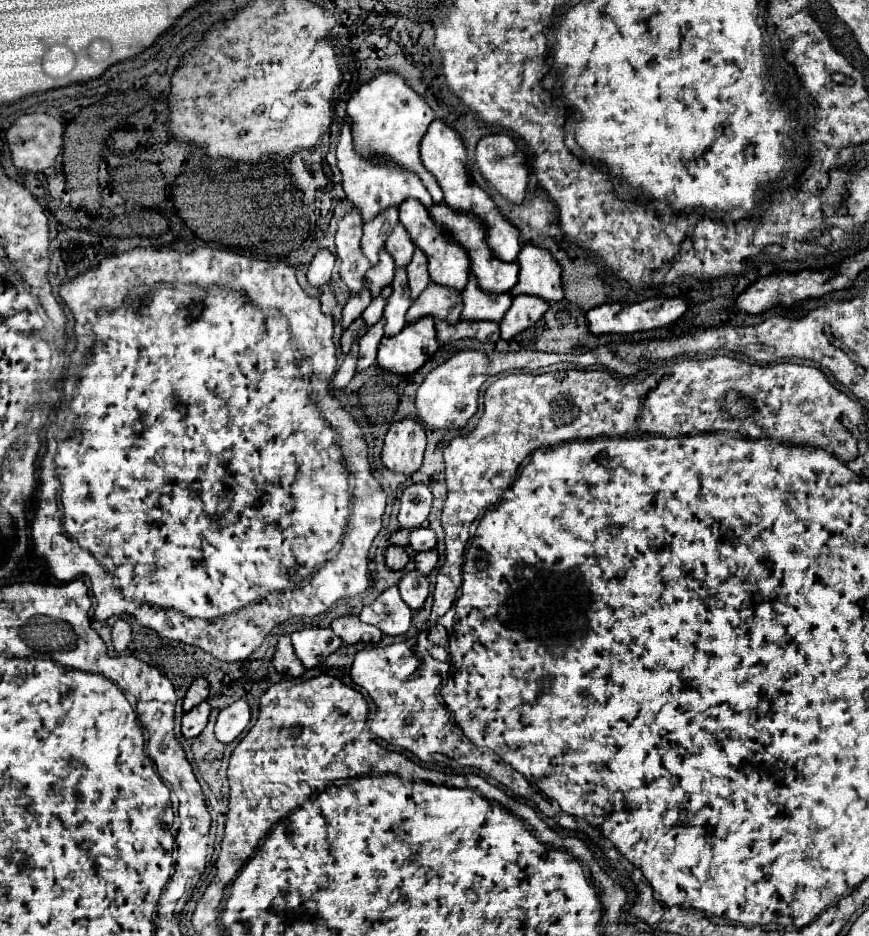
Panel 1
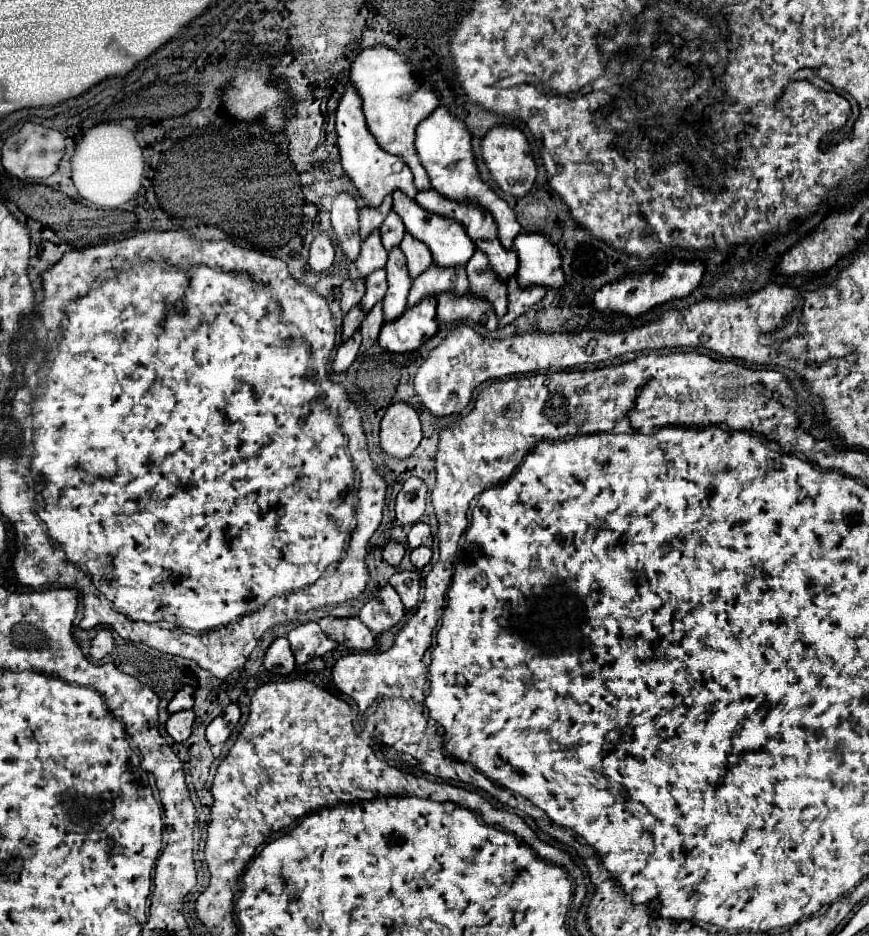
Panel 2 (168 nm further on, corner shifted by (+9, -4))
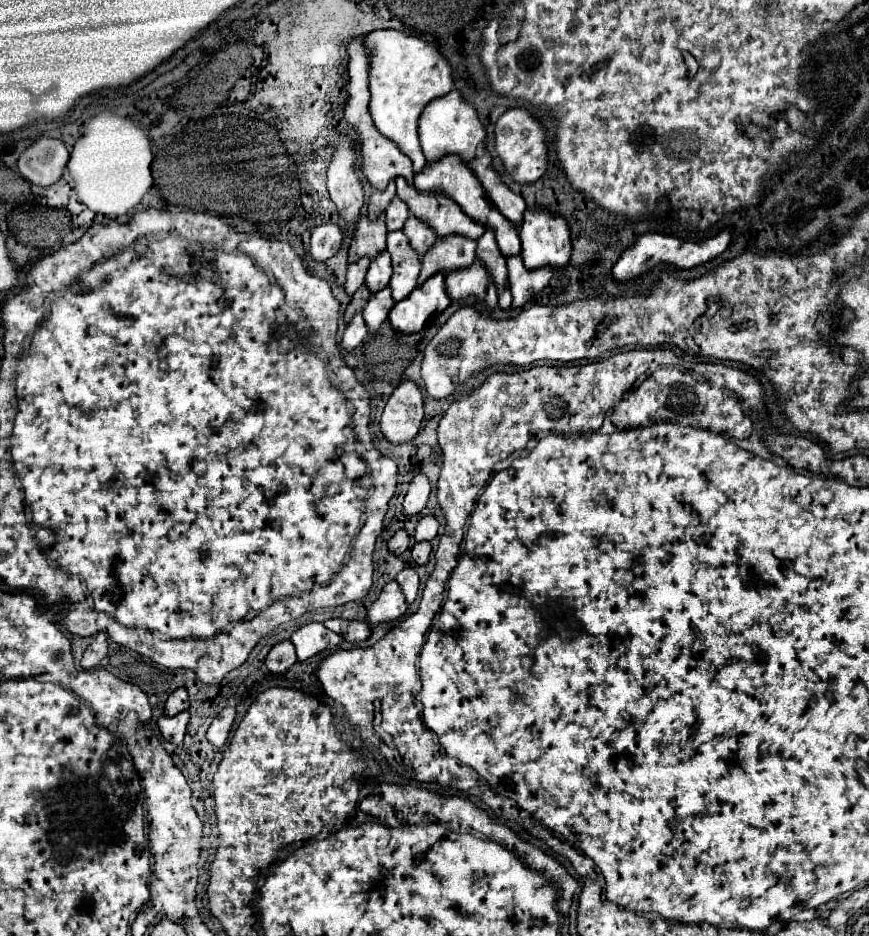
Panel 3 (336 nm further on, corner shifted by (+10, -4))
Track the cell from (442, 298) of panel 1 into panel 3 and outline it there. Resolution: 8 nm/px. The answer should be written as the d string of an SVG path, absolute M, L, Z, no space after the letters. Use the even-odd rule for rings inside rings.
M451 235L447 239L439 239L431 251L423 257L423 269L419 275L419 285L425 283L435 273L451 273L463 267L469 267L475 261L477 241L465 239L461 235Z

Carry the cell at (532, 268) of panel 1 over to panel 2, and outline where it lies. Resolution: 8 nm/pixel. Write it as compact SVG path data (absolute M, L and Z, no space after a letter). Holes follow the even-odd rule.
M534 231L520 233L514 239L514 249L518 251L520 259L518 281L522 287L544 285L558 289L564 285L560 251L548 237Z

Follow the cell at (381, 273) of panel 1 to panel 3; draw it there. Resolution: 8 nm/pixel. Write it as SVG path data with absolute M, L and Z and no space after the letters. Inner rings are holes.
M381 215L377 221L369 221L367 217L359 219L355 239L349 247L349 263L355 263L355 259L369 257L375 259L385 251L385 217Z

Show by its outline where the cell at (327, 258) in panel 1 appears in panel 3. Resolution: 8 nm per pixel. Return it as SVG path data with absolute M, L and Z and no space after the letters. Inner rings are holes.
M333 223L315 227L311 233L311 249L309 249L313 261L323 263L323 261L331 259L341 247L341 239L343 239L341 229Z

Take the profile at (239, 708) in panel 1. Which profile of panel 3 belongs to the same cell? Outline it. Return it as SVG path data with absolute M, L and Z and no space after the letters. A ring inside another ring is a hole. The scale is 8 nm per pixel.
M225 707L211 723L209 731L207 731L207 739L209 743L213 743L215 747L221 747L223 743L226 743L227 737L229 737L229 731L231 731L231 725L233 725L236 718L236 710L233 707Z

